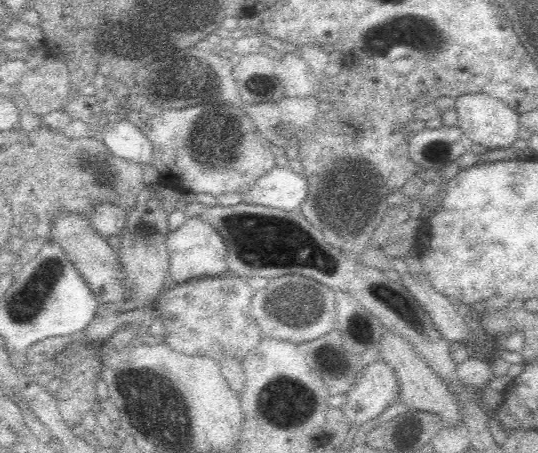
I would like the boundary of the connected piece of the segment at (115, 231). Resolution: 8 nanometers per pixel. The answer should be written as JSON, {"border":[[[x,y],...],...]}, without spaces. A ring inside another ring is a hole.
{"border":[[[107,201],[99,207],[95,205],[95,211],[91,213],[89,221],[99,236],[114,240],[123,231],[128,214],[125,209]]]}

